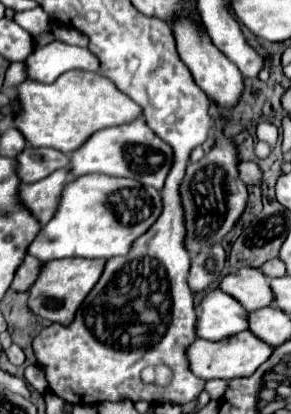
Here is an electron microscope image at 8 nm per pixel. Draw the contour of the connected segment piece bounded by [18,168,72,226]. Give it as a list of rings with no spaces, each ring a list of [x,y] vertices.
[[[62,168],[52,172],[48,178],[40,182],[20,184],[18,188],[20,204],[24,204],[24,208],[32,212],[32,216],[40,222],[40,226],[46,226],[54,216],[60,188],[64,188],[68,180],[72,180],[72,176],[68,176],[68,168]]]

